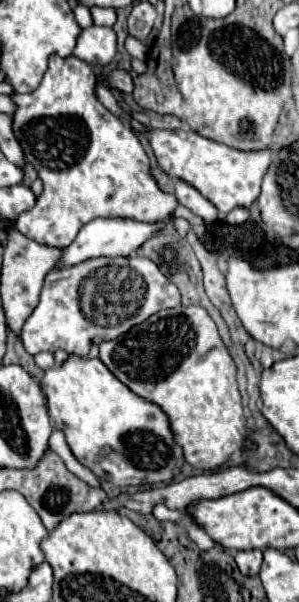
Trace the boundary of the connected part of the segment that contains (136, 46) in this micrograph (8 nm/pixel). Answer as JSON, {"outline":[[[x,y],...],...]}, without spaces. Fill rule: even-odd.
{"outline":[[[127,36],[127,40],[125,40],[125,50],[127,50],[133,58],[139,58],[139,60],[145,60],[145,58],[147,58],[147,46],[145,46],[141,40],[133,38],[133,36]]]}

